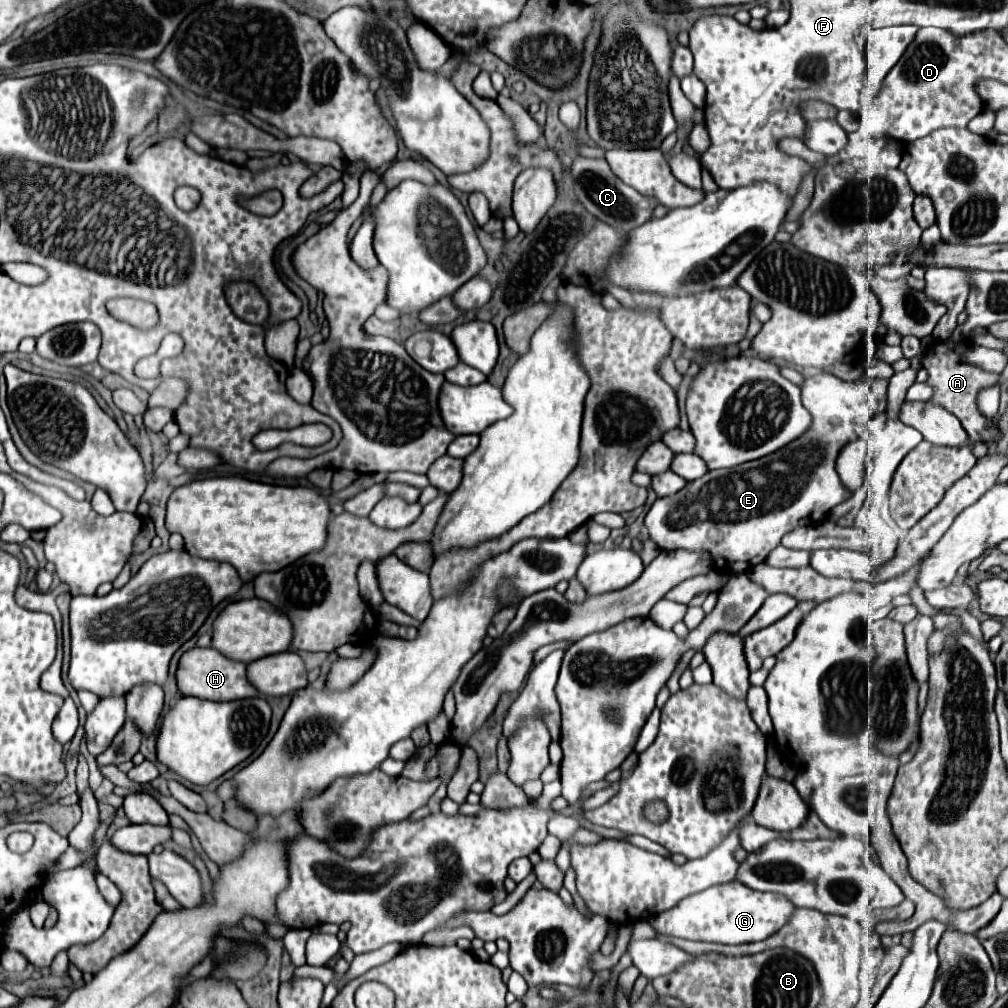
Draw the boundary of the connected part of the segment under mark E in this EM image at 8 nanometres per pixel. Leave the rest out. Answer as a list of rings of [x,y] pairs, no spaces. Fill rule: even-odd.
[[[816,374],[812,378],[806,378],[802,384],[802,404],[812,414],[812,428],[798,440],[790,442],[786,448],[780,448],[778,452],[764,456],[762,460],[754,460],[750,464],[740,464],[738,468],[728,470],[710,470],[702,478],[686,482],[686,486],[666,498],[658,498],[652,508],[646,514],[646,528],[650,532],[650,538],[662,548],[662,550],[706,550],[714,558],[714,568],[722,570],[722,558],[724,562],[740,562],[740,564],[728,564],[730,570],[742,566],[742,570],[752,568],[766,560],[770,550],[774,550],[782,536],[798,526],[820,522],[834,506],[848,500],[852,494],[850,490],[840,482],[840,476],[834,468],[838,452],[844,444],[858,438],[872,416],[886,414],[888,410],[888,380],[880,378],[864,378],[856,382],[840,380],[832,374]]]

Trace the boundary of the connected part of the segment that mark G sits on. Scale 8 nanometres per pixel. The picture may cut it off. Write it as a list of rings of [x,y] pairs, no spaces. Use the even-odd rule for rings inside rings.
[[[734,880],[730,884],[718,884],[694,896],[688,896],[674,908],[648,918],[648,922],[654,926],[658,934],[672,938],[720,942],[720,944],[744,944],[766,940],[768,936],[776,934],[792,918],[794,908],[796,906],[782,894],[758,892]]]

